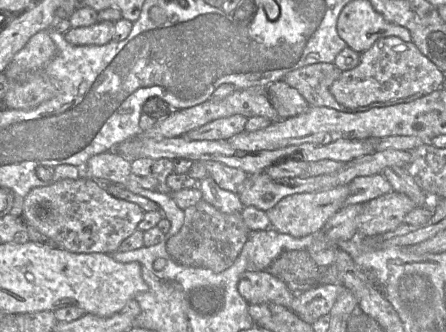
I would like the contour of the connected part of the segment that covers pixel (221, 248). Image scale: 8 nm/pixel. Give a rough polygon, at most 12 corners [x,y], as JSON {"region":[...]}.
{"region":[[199,201],[166,236],[178,264],[229,268],[250,233],[241,213]]}

